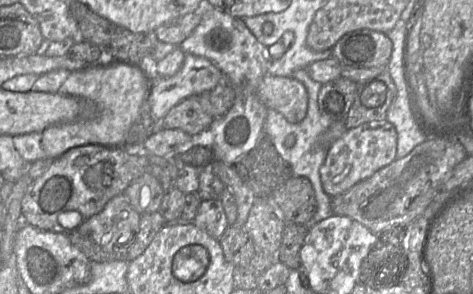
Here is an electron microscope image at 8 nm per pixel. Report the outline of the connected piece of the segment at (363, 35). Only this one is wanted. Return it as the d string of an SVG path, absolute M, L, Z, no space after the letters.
M358 29L345 34L332 47L332 57L342 65L373 68L386 67L393 43L386 33L371 29Z

